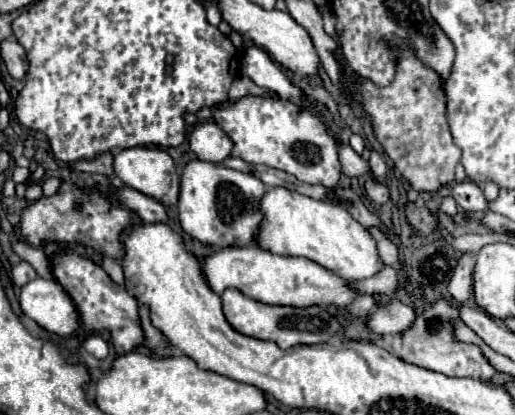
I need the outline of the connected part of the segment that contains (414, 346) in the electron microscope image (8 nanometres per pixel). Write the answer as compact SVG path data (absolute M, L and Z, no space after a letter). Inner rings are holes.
M440 298L436 302L432 302L428 308L424 308L420 312L414 326L402 334L402 348L398 352L398 358L402 358L408 364L416 364L420 368L440 372L446 376L458 376L458 378L470 376L470 378L478 378L478 380L492 378L496 374L496 370L480 354L480 348L474 344L458 342L454 338L452 326L450 326L452 318L456 318L456 310L452 310L452 306L448 306L448 302L440 302ZM448 338L454 338L454 342Z

